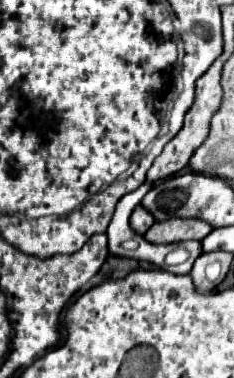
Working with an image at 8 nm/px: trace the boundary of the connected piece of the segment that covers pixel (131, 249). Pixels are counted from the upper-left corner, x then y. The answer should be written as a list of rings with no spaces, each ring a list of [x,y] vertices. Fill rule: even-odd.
[[[145,182],[143,186],[139,186],[139,188],[133,190],[131,194],[125,194],[125,196],[117,202],[113,220],[111,220],[109,228],[107,228],[107,236],[109,236],[109,252],[111,252],[111,254],[119,254],[119,256],[129,256],[129,258],[135,258],[135,260],[145,260],[145,262],[155,264],[155,266],[159,266],[161,270],[167,270],[167,272],[173,272],[173,274],[189,274],[193,262],[195,262],[197,256],[201,256],[201,252],[203,252],[201,240],[185,241],[175,244],[151,244],[151,242],[145,240],[143,234],[137,234],[137,232],[131,228],[131,224],[129,224],[129,216],[131,216],[133,208],[143,200],[143,196],[151,190],[151,186],[153,186],[151,182]],[[179,247],[184,247],[186,250],[189,250],[189,252],[191,252],[191,258],[189,258],[185,264],[179,264],[179,266],[165,266],[165,264],[163,264],[163,262],[165,262],[165,256],[167,256],[171,250],[175,250],[175,248]]]

